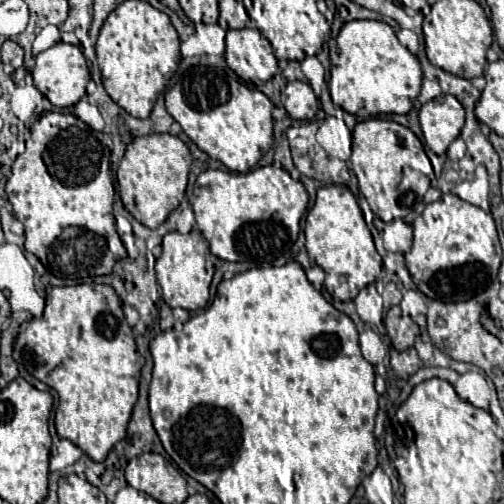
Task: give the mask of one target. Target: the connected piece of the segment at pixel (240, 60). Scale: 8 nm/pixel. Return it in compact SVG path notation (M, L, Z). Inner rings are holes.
M252 28L226 32L224 58L228 68L254 88L262 88L278 72L278 62L270 42Z

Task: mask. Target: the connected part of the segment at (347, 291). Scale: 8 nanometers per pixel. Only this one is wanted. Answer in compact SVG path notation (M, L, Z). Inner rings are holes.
M332 184L318 188L316 202L306 215L304 234L308 256L326 272L324 288L332 298L352 300L364 286L372 284L380 276L382 258L374 248L372 234L357 198L352 196L348 186Z

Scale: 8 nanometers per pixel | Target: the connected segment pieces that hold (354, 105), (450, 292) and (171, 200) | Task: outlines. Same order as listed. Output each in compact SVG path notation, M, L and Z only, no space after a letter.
M352 20L346 22L336 38L336 44L330 48L330 94L332 102L346 110L348 114L364 120L376 114L408 114L414 106L414 100L418 98L422 86L422 68L418 58L404 48L394 30L386 22L378 20Z
M442 194L416 216L414 244L406 254L406 268L416 288L432 300L464 302L482 294L498 276L502 248L492 214L462 202L456 194Z
M148 134L132 140L116 170L124 208L144 226L158 228L168 214L178 208L188 184L192 156L188 146L172 134Z

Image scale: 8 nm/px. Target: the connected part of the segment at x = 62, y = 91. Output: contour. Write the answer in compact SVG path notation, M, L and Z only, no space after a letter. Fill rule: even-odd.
M58 42L52 48L48 48L48 50L44 50L44 52L40 52L36 56L36 72L32 72L32 78L34 78L34 86L54 106L70 108L86 94L86 84L90 80L90 72L88 72L86 58L84 58L84 54L82 54L82 50L78 46Z

